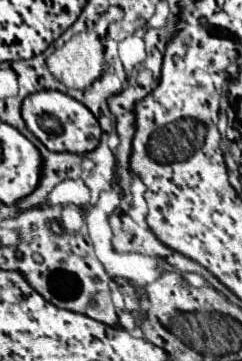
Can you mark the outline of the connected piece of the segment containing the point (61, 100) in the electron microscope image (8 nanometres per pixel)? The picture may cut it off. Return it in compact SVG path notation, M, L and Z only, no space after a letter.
M38 91L24 99L22 117L26 127L50 149L56 153L76 153L84 155L98 147L102 129L98 119L90 113L90 109L76 99L60 93L60 91Z

